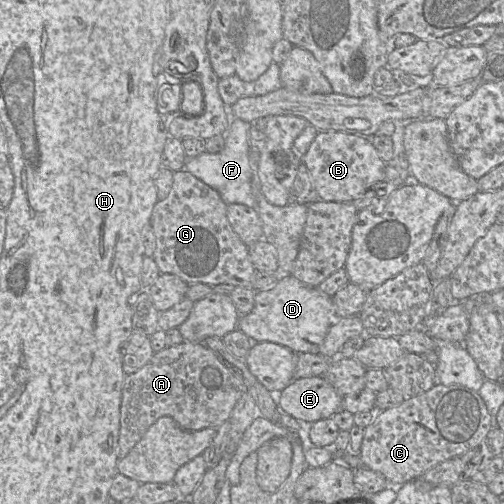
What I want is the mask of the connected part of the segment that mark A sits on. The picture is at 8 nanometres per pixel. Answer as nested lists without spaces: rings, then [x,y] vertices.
[[[183,341],[179,345],[165,347],[160,352],[154,353],[145,366],[125,377],[120,405],[119,460],[123,459],[148,428],[163,416],[170,416],[180,427],[188,431],[219,427],[230,417],[244,392],[246,388],[243,382],[204,343]]]

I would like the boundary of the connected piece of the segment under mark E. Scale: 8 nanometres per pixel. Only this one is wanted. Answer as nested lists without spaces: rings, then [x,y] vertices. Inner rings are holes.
[[[321,375],[293,380],[278,394],[278,407],[310,423],[332,418],[341,410],[343,397]]]

